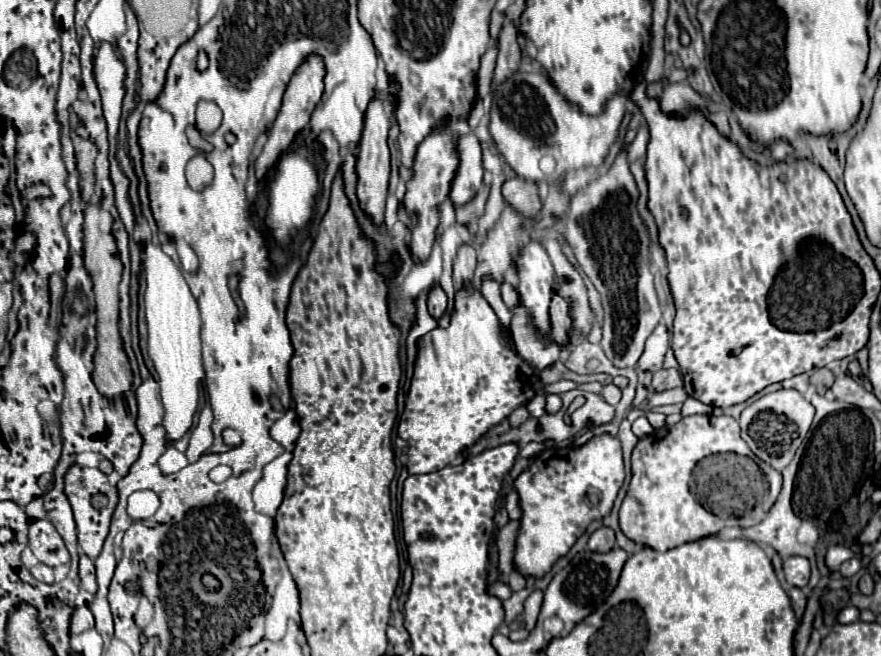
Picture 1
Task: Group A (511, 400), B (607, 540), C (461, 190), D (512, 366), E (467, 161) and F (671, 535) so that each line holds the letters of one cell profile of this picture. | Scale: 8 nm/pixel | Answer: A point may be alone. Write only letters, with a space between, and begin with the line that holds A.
A D
B
C E
F

